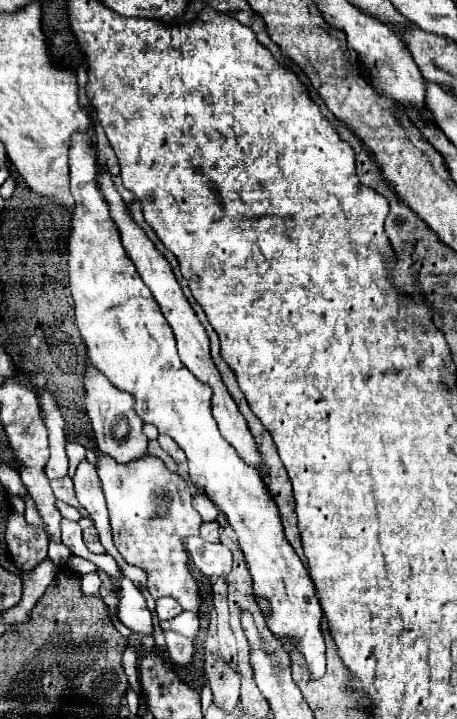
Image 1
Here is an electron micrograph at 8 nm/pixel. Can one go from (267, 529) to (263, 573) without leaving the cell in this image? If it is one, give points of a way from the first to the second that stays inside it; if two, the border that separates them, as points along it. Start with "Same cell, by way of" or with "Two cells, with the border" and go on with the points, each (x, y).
Same cell, by way of (269, 551)

